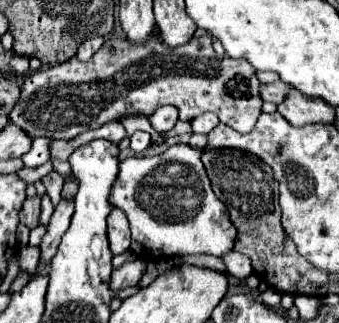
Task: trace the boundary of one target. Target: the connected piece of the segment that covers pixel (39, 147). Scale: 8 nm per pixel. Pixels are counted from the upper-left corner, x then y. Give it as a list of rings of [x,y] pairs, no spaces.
[[[37,138],[37,140],[33,140],[31,150],[21,156],[23,164],[25,164],[25,166],[45,164],[45,162],[49,160],[49,156],[47,156],[47,142],[51,142],[51,140],[47,140],[47,138]]]

